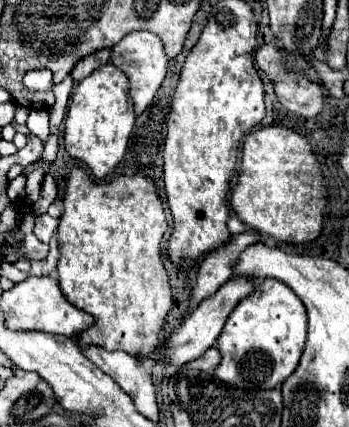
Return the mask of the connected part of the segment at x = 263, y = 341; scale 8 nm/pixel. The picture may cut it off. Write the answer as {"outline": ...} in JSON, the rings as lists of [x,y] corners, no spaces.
{"outline":[[[266,278],[256,290],[240,300],[228,316],[222,334],[218,338],[218,350],[222,362],[214,370],[216,376],[246,392],[270,390],[282,386],[282,382],[296,370],[306,342],[306,308],[298,296],[280,280]]]}

